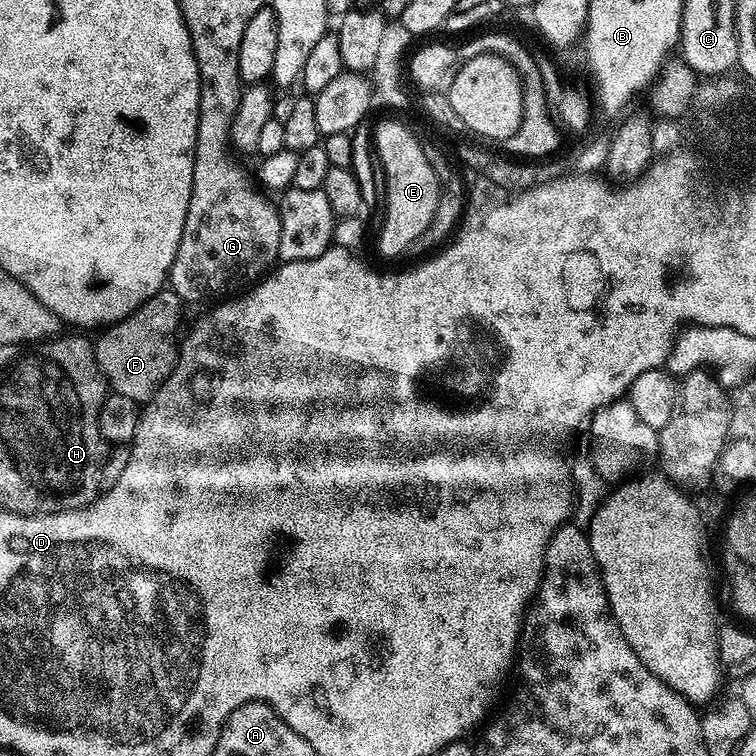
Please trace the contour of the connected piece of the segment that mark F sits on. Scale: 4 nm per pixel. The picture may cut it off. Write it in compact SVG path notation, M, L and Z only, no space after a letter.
M161 290L149 298L141 308L134 310L124 320L119 320L118 323L105 327L97 335L101 336L95 337L96 361L107 387L112 392L126 394L126 398L134 398L137 402L147 402L159 390L162 382L166 382L166 378L174 370L178 355L176 331L180 328L180 307L182 307L182 301L177 292Z

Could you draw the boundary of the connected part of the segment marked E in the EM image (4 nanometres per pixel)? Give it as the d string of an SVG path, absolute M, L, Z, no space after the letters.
M379 121L376 128L376 149L374 155L382 158L382 170L386 170L386 214L380 228L380 252L384 256L404 256L410 242L430 226L434 210L438 210L441 184L433 180L423 154L413 144L411 136L396 124Z

